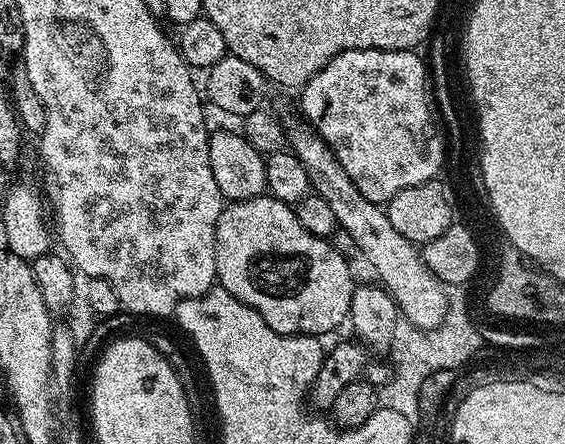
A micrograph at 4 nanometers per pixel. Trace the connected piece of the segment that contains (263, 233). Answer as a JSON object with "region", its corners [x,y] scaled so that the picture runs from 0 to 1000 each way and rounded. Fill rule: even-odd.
{"region":[[[478,437],[453,441],[442,450],[421,450],[393,466],[391,489],[384,502],[384,640],[398,649],[416,671],[423,671],[423,680],[450,694],[465,716],[465,725],[473,725],[473,734],[480,734],[480,743],[487,743],[494,752],[568,761],[573,759],[573,748],[593,745],[609,721],[612,727],[619,718],[618,691],[621,689],[621,671],[628,646],[625,613],[618,601],[621,601],[619,588],[604,579],[581,538],[550,527],[550,518],[536,518],[524,475],[513,462],[490,450],[488,444]]]}

